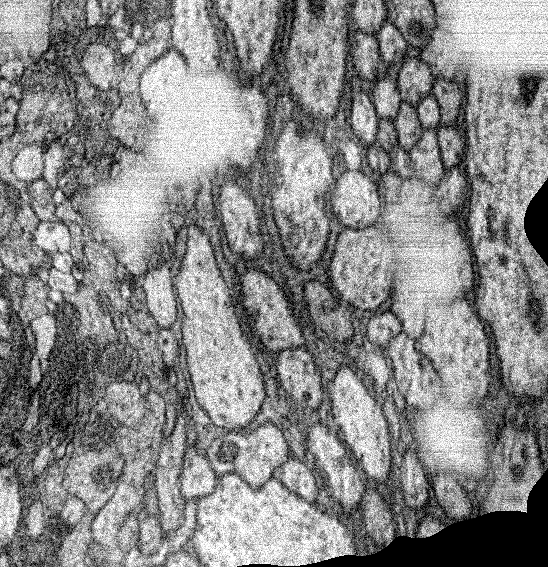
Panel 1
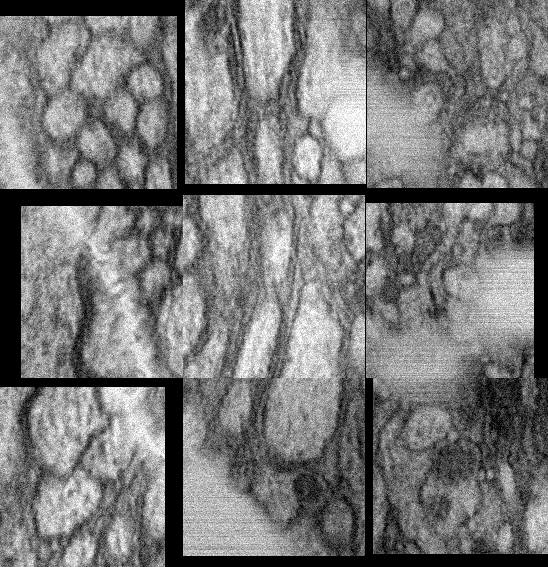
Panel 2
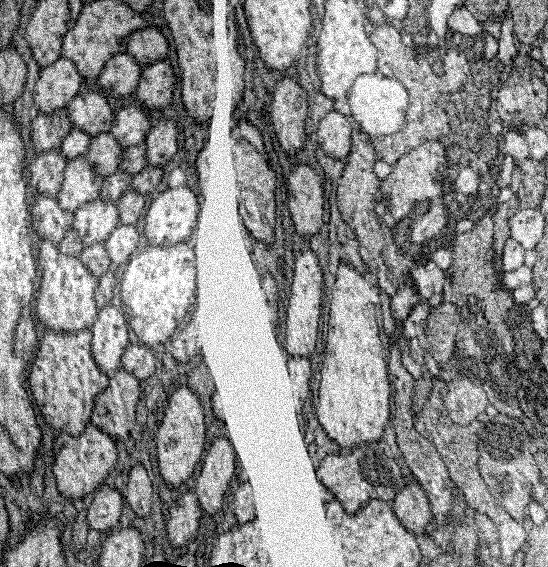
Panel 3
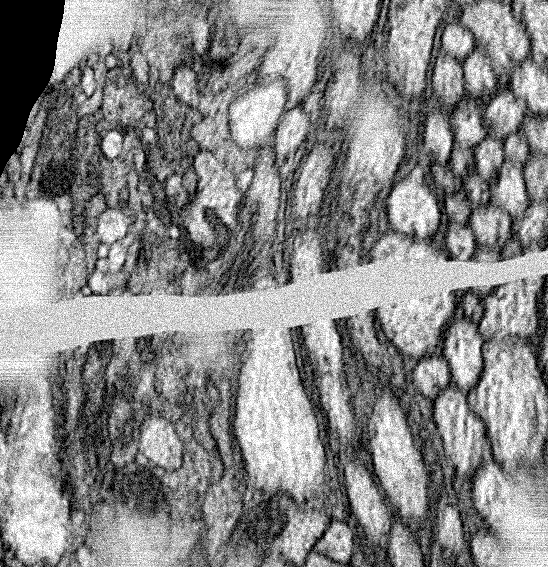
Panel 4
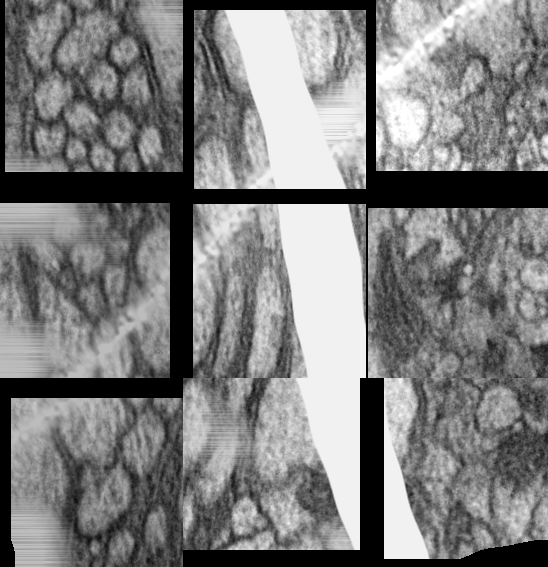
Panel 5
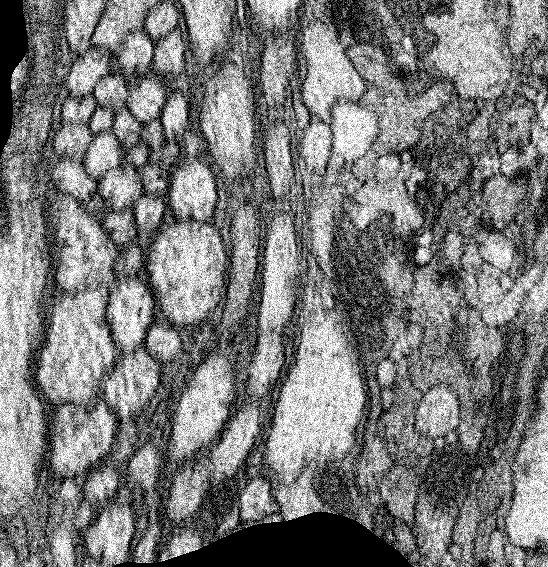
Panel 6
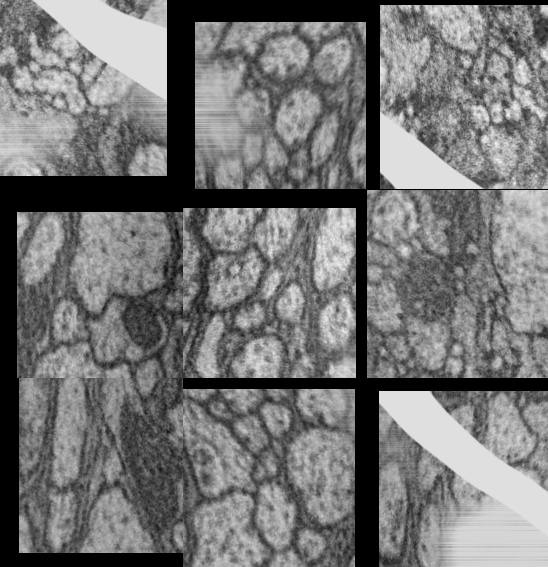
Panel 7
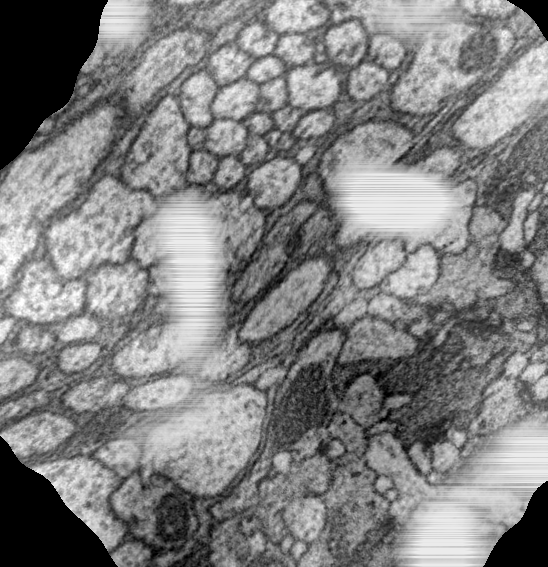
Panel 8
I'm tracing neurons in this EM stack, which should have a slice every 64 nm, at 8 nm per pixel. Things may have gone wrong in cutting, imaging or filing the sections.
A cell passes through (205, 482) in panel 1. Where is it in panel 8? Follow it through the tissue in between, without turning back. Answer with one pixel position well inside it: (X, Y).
(133, 557)

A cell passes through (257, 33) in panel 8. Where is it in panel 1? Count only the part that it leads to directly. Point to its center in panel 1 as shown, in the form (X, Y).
(447, 95)

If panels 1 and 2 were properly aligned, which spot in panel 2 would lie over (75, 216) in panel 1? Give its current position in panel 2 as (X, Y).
(431, 260)

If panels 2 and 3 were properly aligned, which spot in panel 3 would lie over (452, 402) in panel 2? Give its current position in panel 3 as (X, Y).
(482, 377)

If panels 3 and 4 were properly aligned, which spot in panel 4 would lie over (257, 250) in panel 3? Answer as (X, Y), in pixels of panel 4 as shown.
(357, 245)

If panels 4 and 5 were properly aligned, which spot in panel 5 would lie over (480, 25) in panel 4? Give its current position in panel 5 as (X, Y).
(103, 39)

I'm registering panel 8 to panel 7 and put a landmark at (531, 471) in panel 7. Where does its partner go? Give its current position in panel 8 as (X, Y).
(445, 262)

